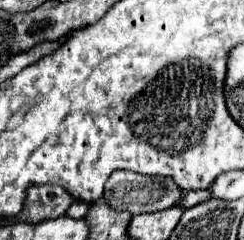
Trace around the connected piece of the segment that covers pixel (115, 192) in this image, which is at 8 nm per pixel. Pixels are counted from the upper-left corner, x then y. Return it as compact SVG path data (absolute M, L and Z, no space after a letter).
M114 171L104 185L102 199L114 211L130 211L132 215L140 215L140 213L154 213L154 211L164 211L164 209L176 207L176 205L180 205L182 195L184 195L184 191L172 177L142 175L142 173L132 173L132 171Z

